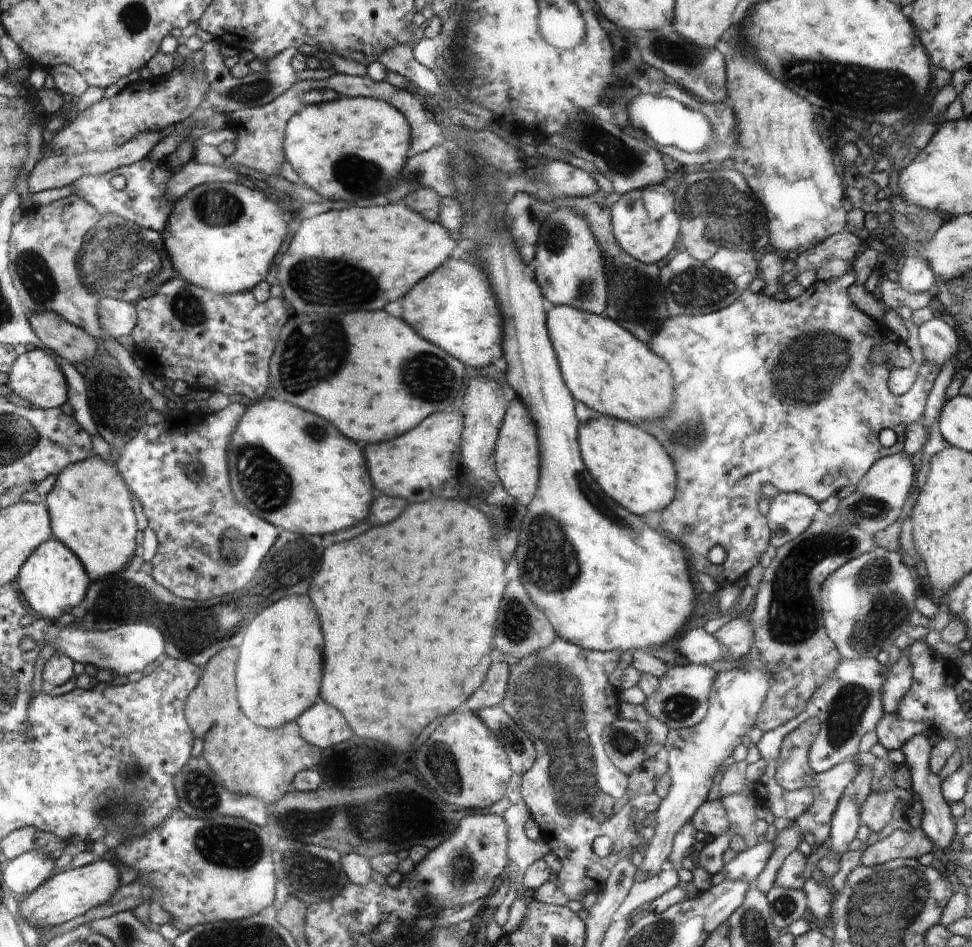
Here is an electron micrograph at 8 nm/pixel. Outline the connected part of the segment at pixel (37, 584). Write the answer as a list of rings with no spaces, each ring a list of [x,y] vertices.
[[[53,537],[48,539],[48,544],[42,544],[24,563],[18,580],[23,597],[31,605],[35,617],[55,620],[78,606],[85,599],[90,584],[84,570],[82,562],[60,540]]]

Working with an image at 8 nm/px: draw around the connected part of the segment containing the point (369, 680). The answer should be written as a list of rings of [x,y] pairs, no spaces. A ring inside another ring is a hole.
[[[436,498],[408,506],[386,526],[374,526],[352,540],[330,546],[324,550],[322,568],[326,578],[316,576],[310,586],[326,638],[320,696],[348,716],[348,724],[358,736],[374,738],[394,746],[398,752],[406,752],[418,736],[424,736],[428,724],[444,720],[444,714],[456,712],[456,708],[462,710],[464,701],[482,686],[490,664],[496,662],[492,660],[496,656],[494,626],[500,600],[510,584],[508,560],[498,550],[496,528],[476,504]],[[352,564],[358,570],[348,576],[344,568]]]

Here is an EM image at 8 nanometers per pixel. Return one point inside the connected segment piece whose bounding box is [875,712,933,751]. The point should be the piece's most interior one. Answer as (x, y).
(892, 731)

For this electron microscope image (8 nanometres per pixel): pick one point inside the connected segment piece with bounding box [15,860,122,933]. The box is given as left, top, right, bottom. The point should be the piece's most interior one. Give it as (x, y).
(72, 892)

